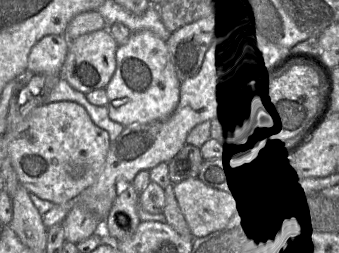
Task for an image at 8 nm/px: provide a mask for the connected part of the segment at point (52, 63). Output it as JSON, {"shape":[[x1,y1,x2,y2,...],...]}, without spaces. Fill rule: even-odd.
{"shape":[[50,34,41,38,31,49,27,72,55,75,62,72,70,42,64,34]]}

